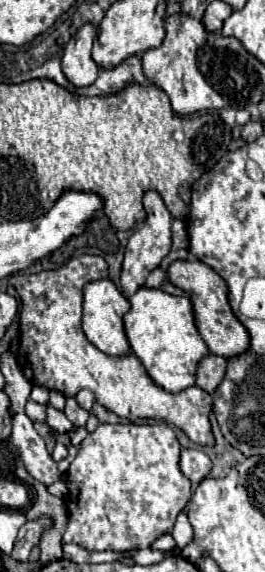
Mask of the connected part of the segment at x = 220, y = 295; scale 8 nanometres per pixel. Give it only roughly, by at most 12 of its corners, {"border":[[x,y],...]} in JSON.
{"border":[[197,259],[167,277],[191,299],[213,355],[233,357],[249,335],[229,307],[227,285]]}

